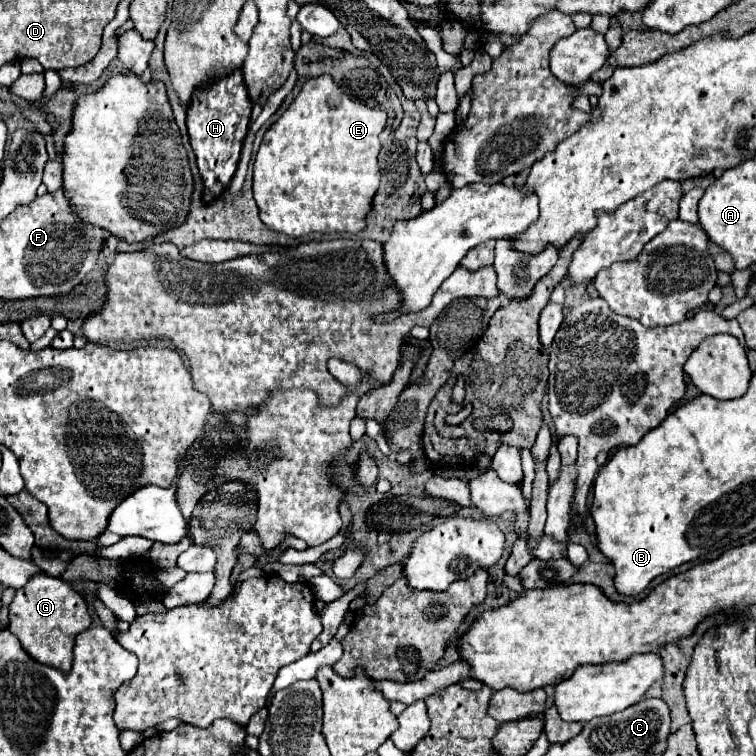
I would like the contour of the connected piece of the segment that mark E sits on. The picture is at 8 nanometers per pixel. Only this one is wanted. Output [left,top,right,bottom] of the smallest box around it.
[253,74,387,238]

